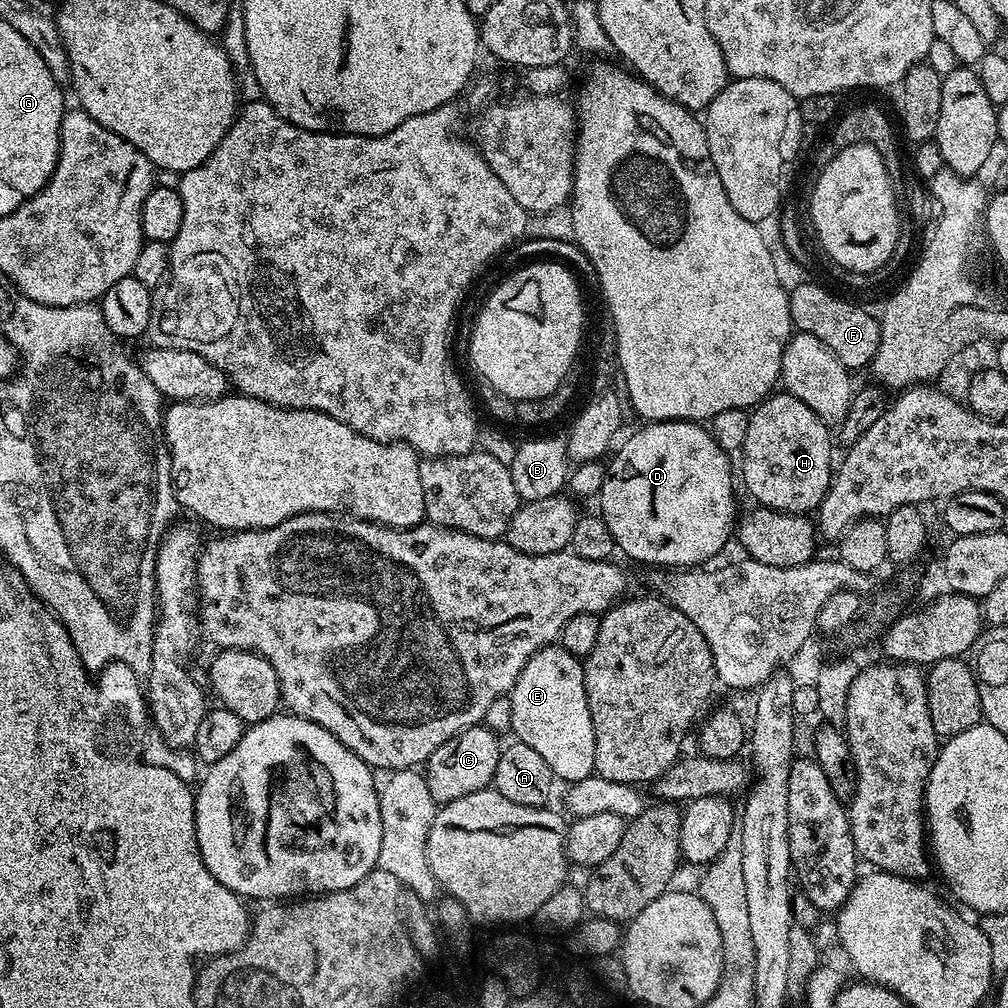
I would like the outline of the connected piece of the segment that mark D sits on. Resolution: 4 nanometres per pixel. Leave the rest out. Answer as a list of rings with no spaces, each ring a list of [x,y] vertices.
[[[662,420],[659,422],[648,422],[640,428],[620,449],[615,449],[616,457],[606,468],[604,485],[598,497],[599,515],[604,517],[606,526],[610,526],[610,534],[614,534],[616,547],[622,553],[625,552],[632,560],[637,560],[640,564],[652,564],[648,566],[663,566],[668,570],[679,570],[682,568],[695,568],[709,563],[711,556],[716,556],[728,544],[728,539],[733,539],[734,529],[738,524],[738,511],[736,512],[736,496],[732,493],[732,464],[729,453],[723,452],[714,442],[714,438],[708,433],[707,427],[703,423],[691,420]]]

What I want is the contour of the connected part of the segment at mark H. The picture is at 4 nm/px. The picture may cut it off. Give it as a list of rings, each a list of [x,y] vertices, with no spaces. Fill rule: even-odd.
[[[776,390],[764,397],[755,408],[748,412],[748,421],[750,426],[746,429],[746,442],[742,449],[742,457],[744,456],[744,488],[753,496],[757,505],[773,508],[776,512],[795,512],[797,514],[812,514],[819,509],[820,504],[824,501],[824,496],[828,492],[829,486],[832,484],[834,475],[834,460],[832,464],[832,440],[834,444],[834,436],[830,433],[829,425],[824,423],[818,414],[814,414],[814,410],[810,410],[810,406],[806,406],[806,402],[802,402],[798,398],[794,398],[787,390]]]

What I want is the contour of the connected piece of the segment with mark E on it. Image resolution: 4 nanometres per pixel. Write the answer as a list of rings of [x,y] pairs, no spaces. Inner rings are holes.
[[[549,646],[538,650],[526,662],[518,682],[514,682],[510,693],[510,706],[514,710],[511,735],[519,743],[530,746],[550,766],[557,781],[575,782],[595,773],[594,766],[594,726],[590,722],[590,706],[584,685],[584,666],[577,657],[559,646]]]

